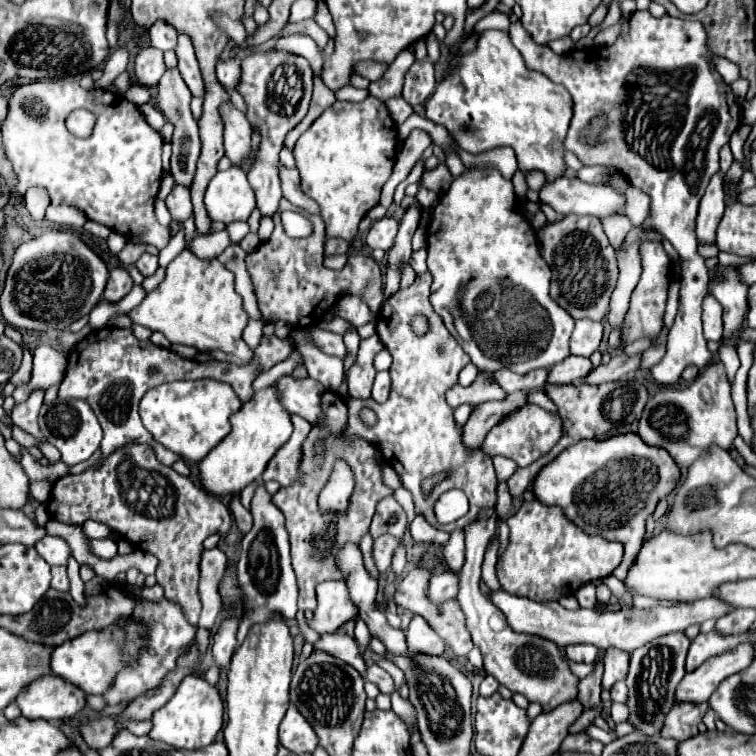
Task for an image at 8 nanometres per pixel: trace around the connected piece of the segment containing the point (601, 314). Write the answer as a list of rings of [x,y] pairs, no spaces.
[[[569,214],[559,222],[541,228],[539,248],[553,272],[549,296],[573,318],[603,320],[609,314],[609,296],[617,284],[619,270],[615,248],[609,244],[601,220],[595,216]]]

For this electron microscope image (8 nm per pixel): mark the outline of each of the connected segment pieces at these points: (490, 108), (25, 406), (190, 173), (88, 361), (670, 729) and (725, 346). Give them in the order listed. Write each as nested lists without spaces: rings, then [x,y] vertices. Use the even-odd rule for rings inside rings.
[[[485,30],[477,48],[461,56],[455,68],[445,70],[445,80],[427,100],[425,110],[426,118],[445,126],[457,146],[471,154],[511,146],[523,174],[539,170],[547,182],[553,182],[567,172],[563,140],[573,118],[573,100],[563,86],[525,68],[507,32]]]
[[[37,390],[37,392],[33,392],[23,404],[15,404],[15,406],[13,406],[11,418],[13,418],[13,424],[15,424],[15,426],[19,426],[21,430],[29,432],[29,434],[35,436],[39,442],[45,442],[45,436],[41,436],[41,428],[39,428],[39,422],[37,422],[41,404],[43,404],[43,392]]]
[[[167,70],[159,82],[157,88],[157,108],[165,114],[165,118],[175,126],[175,134],[171,140],[173,146],[173,156],[171,156],[171,174],[175,176],[175,182],[189,188],[189,184],[193,182],[195,176],[195,166],[197,166],[197,158],[199,158],[199,150],[201,150],[201,142],[199,142],[199,130],[197,130],[197,122],[191,116],[189,110],[189,102],[191,102],[191,92],[185,86],[181,74],[175,70]]]
[[[107,326],[101,328],[87,338],[83,338],[71,354],[77,354],[77,358],[67,360],[67,370],[65,378],[59,384],[59,398],[81,398],[87,400],[89,406],[93,408],[95,416],[99,418],[99,424],[103,428],[103,440],[101,440],[101,450],[103,456],[109,456],[113,450],[117,450],[123,444],[131,442],[143,442],[153,446],[157,460],[171,466],[173,462],[181,460],[175,452],[169,452],[163,444],[157,444],[153,436],[149,436],[149,430],[141,424],[139,418],[139,402],[141,396],[149,390],[155,388],[157,384],[163,382],[175,382],[175,380],[221,380],[227,382],[235,394],[241,398],[241,402],[247,402],[253,396],[253,380],[261,374],[273,368],[277,362],[285,360],[291,354],[293,346],[287,338],[277,338],[277,336],[265,336],[261,338],[261,344],[255,350],[253,362],[245,366],[235,366],[229,362],[197,362],[197,360],[187,360],[177,356],[173,350],[159,348],[153,342],[139,342],[131,330],[125,328],[115,328]],[[151,368],[159,368],[159,378],[151,378]]]
[[[675,704],[665,716],[665,724],[661,728],[663,738],[685,740],[689,736],[699,734],[697,726],[705,714],[705,704]]]
[[[721,338],[718,353],[719,359],[725,366],[729,382],[732,384],[735,378],[735,374],[740,366],[736,348],[733,344],[726,342],[723,340],[723,338]]]

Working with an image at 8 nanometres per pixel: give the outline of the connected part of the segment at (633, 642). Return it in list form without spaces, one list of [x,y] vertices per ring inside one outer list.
[[[491,592],[489,600],[505,614],[509,626],[513,632],[521,634],[533,634],[533,636],[543,636],[545,640],[553,640],[559,646],[569,646],[569,644],[593,644],[597,648],[621,648],[625,652],[633,652],[641,644],[647,644],[649,640],[655,640],[663,634],[669,632],[679,632],[685,630],[691,624],[701,624],[709,618],[721,618],[733,608],[717,598],[705,598],[705,600],[695,600],[693,604],[677,604],[669,608],[651,608],[651,610],[609,610],[603,614],[597,614],[595,610],[579,608],[579,610],[565,610],[559,602],[533,602],[525,596],[513,596],[509,592]]]

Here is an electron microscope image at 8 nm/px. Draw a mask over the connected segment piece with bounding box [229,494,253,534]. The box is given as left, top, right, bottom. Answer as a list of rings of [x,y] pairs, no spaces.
[[[237,494],[229,500],[229,510],[231,510],[234,522],[240,532],[247,534],[247,532],[251,530],[251,526],[253,526],[253,518],[251,518],[251,512],[249,512],[249,510],[245,510],[245,508],[241,506],[241,502],[239,502],[239,496],[237,496]]]

